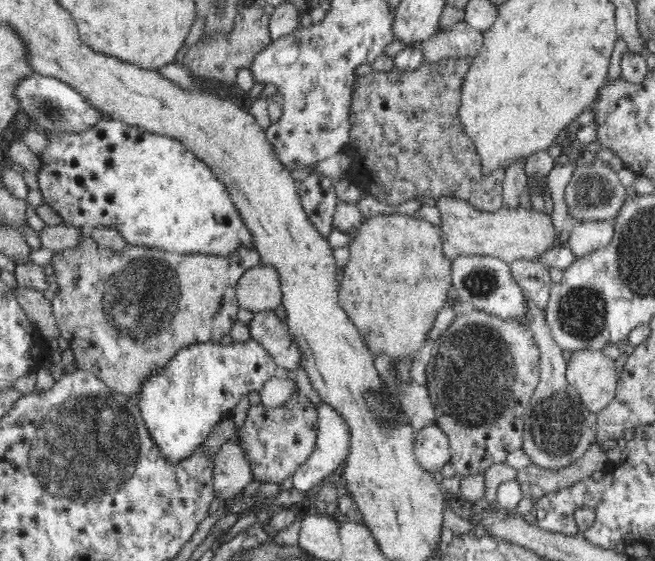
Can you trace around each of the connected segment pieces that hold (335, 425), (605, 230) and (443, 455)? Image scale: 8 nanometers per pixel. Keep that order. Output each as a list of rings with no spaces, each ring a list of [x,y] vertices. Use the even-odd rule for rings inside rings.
[[[321,402],[317,408],[317,414],[318,424],[314,450],[308,460],[292,474],[293,487],[300,492],[318,490],[323,482],[331,478],[332,472],[345,461],[349,453],[350,431],[341,414],[324,402]]]
[[[609,218],[578,222],[569,232],[568,243],[576,259],[608,246],[613,237],[613,223]]]
[[[436,422],[416,430],[414,440],[415,457],[428,472],[441,472],[451,460],[449,437]]]

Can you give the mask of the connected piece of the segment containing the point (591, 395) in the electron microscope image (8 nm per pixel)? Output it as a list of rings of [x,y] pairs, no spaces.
[[[600,350],[572,352],[566,378],[589,412],[601,412],[615,396],[617,372],[614,361]]]

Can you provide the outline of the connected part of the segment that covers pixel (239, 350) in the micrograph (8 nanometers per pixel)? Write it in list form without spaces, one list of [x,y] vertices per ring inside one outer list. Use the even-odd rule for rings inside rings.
[[[254,339],[248,342],[234,342],[232,346],[226,346],[218,341],[199,341],[180,348],[174,356],[163,365],[162,372],[156,372],[154,376],[148,376],[142,382],[136,402],[139,412],[153,441],[161,449],[162,456],[166,460],[180,461],[194,452],[200,442],[206,440],[206,436],[212,432],[212,428],[226,416],[228,410],[232,410],[238,400],[252,392],[260,390],[264,382],[280,373],[270,352]]]

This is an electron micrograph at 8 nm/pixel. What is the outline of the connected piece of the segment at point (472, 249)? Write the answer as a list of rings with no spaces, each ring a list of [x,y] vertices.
[[[440,198],[436,199],[436,208],[440,213],[440,230],[442,231],[443,252],[450,262],[457,256],[494,256],[508,264],[517,259],[538,260],[539,256],[558,246],[556,231],[550,215],[534,209],[526,210],[518,206],[508,209],[505,206],[496,211],[478,211],[464,200]]]

